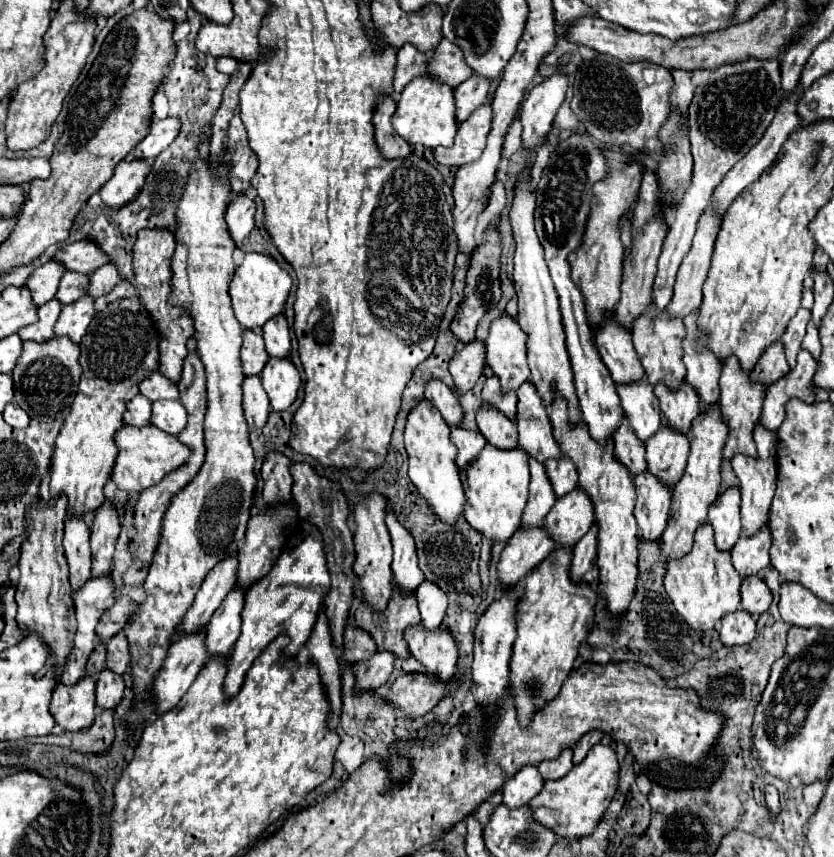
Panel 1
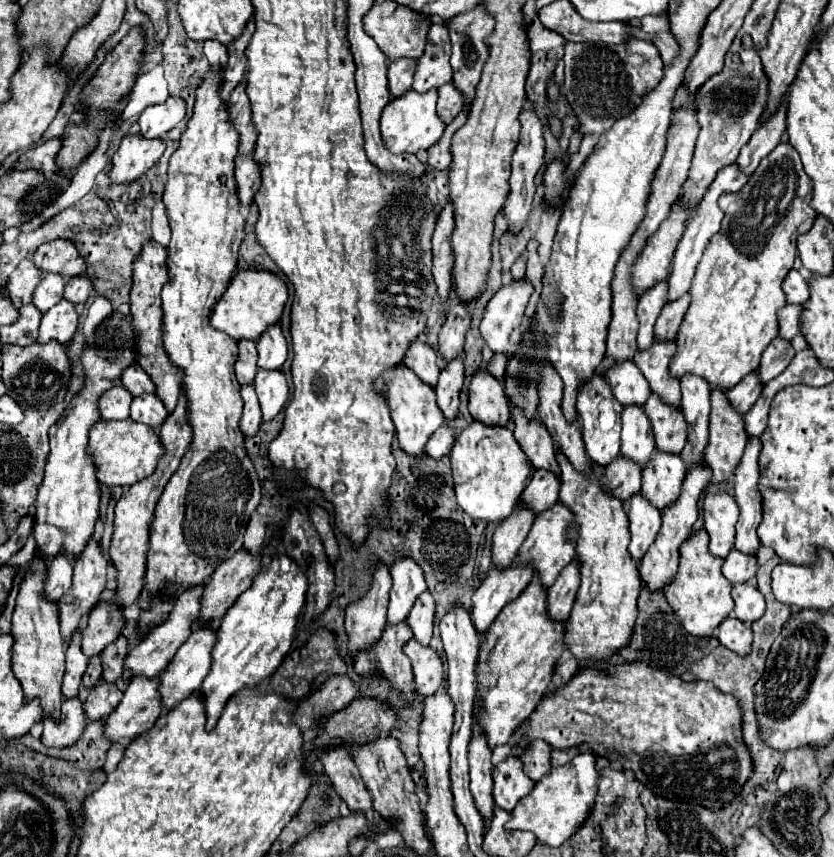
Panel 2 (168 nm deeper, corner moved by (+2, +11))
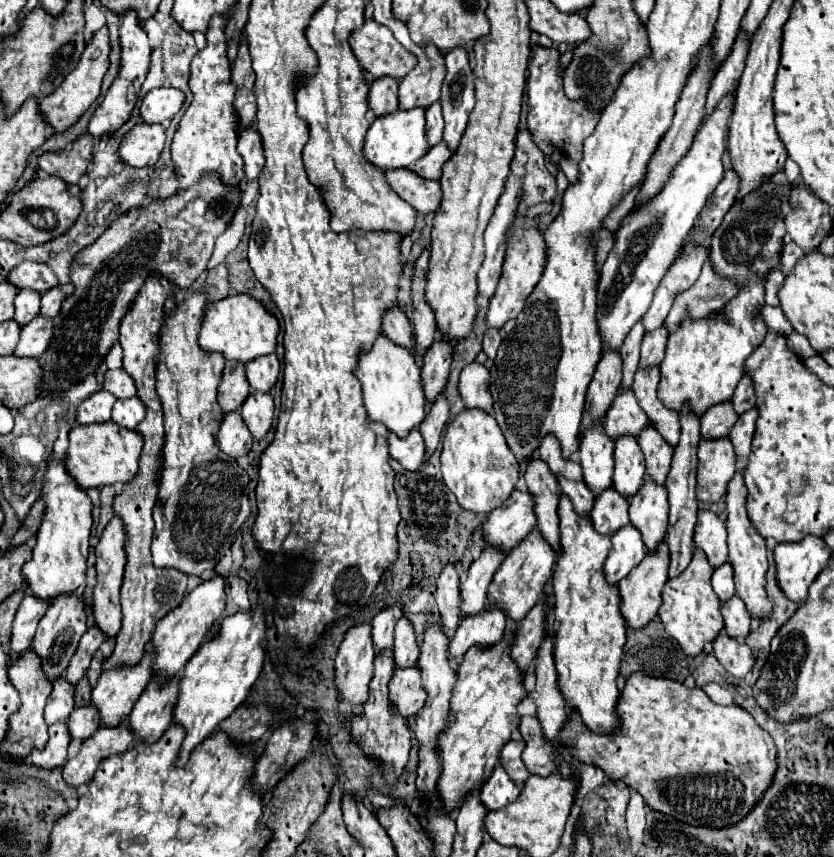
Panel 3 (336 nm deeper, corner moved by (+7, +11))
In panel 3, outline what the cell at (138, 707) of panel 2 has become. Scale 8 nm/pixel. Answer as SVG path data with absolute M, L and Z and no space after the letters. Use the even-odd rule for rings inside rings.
M125 719L119 727L103 729L99 727L93 737L85 739L79 753L63 765L63 781L69 787L81 787L93 779L97 765L111 757L121 755L133 747L133 733L129 729L129 721Z

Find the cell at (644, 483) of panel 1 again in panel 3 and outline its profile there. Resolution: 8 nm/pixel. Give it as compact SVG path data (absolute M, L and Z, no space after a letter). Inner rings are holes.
M627 525L625 529L619 529L613 537L611 537L611 549L609 549L609 557L605 561L605 577L609 585L617 585L623 577L627 577L631 573L633 567L637 567L641 563L641 559L645 557L645 547L641 541L641 533Z

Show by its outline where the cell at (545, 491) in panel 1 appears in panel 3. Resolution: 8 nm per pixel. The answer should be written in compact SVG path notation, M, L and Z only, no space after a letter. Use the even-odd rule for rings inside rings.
M483 549L481 557L473 561L473 565L467 571L467 579L461 581L459 593L461 593L461 617L477 615L487 605L487 587L493 579L493 573L501 565L505 555L497 549Z

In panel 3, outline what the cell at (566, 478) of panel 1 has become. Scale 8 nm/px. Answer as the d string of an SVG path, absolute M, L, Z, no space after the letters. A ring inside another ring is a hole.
M513 491L505 505L493 509L483 523L483 541L489 547L497 547L501 553L509 553L521 539L535 529L533 497L529 493Z

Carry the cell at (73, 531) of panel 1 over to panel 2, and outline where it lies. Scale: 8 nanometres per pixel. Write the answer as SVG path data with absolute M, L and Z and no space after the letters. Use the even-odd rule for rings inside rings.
M58 553L54 561L48 565L48 581L46 581L46 597L52 601L58 601L72 585L72 571L74 561L66 559L66 553Z

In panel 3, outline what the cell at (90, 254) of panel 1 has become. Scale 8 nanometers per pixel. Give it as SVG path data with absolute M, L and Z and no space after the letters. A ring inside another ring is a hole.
M23 261L21 265L13 267L7 275L7 281L17 289L31 289L37 293L45 293L57 285L53 271L45 263L35 261Z

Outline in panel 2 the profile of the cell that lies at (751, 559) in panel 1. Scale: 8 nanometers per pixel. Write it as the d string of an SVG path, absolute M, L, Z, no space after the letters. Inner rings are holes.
M732 549L730 555L726 557L722 573L736 585L750 581L756 575L756 569L758 569L758 557L746 557L744 553L738 553L738 549Z

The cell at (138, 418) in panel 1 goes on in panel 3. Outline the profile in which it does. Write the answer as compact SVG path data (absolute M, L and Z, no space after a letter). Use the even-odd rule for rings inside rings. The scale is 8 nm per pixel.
M107 391L93 393L93 395L87 397L83 403L77 405L75 421L81 423L81 425L109 421L109 419L111 419L111 409L113 409L113 403L115 403L115 401L117 401L117 399L115 399L111 393L107 393Z

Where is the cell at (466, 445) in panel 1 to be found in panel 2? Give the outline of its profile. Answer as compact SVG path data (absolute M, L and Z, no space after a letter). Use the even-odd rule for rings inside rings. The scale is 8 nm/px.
M442 425L428 441L426 445L426 455L430 455L432 459L440 459L444 455L450 453L450 449L454 447L454 441L456 441L456 435L454 435L454 429L450 425Z

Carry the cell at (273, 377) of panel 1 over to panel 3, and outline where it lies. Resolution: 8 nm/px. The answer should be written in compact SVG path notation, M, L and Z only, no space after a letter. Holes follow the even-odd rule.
M253 393L241 407L241 417L255 439L263 439L273 425L273 399L269 393Z

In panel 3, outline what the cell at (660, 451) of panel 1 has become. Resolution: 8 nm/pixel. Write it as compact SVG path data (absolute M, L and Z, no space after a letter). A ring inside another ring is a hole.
M645 481L639 493L631 499L629 519L631 525L641 533L647 551L655 551L665 541L669 501L667 491L653 481Z

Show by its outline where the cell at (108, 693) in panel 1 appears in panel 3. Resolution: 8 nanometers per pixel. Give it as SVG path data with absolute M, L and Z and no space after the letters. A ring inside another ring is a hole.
M93 705L75 709L75 711L69 715L67 725L69 725L69 735L71 735L71 739L81 739L81 741L85 741L87 737L91 737L91 735L99 729L99 713L97 713L97 709L95 709Z

